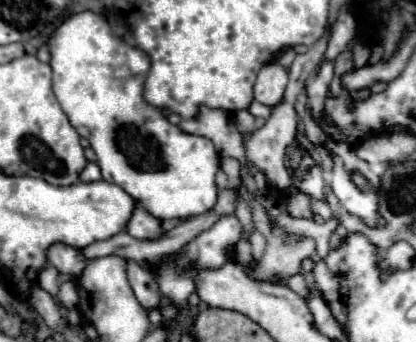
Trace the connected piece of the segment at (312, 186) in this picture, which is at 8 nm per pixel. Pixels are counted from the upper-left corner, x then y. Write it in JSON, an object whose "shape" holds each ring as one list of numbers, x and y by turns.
{"shape":[[312,166,304,180,296,180,296,186,300,192,308,194,310,198,322,198,322,186,324,186,322,170,318,166]]}

